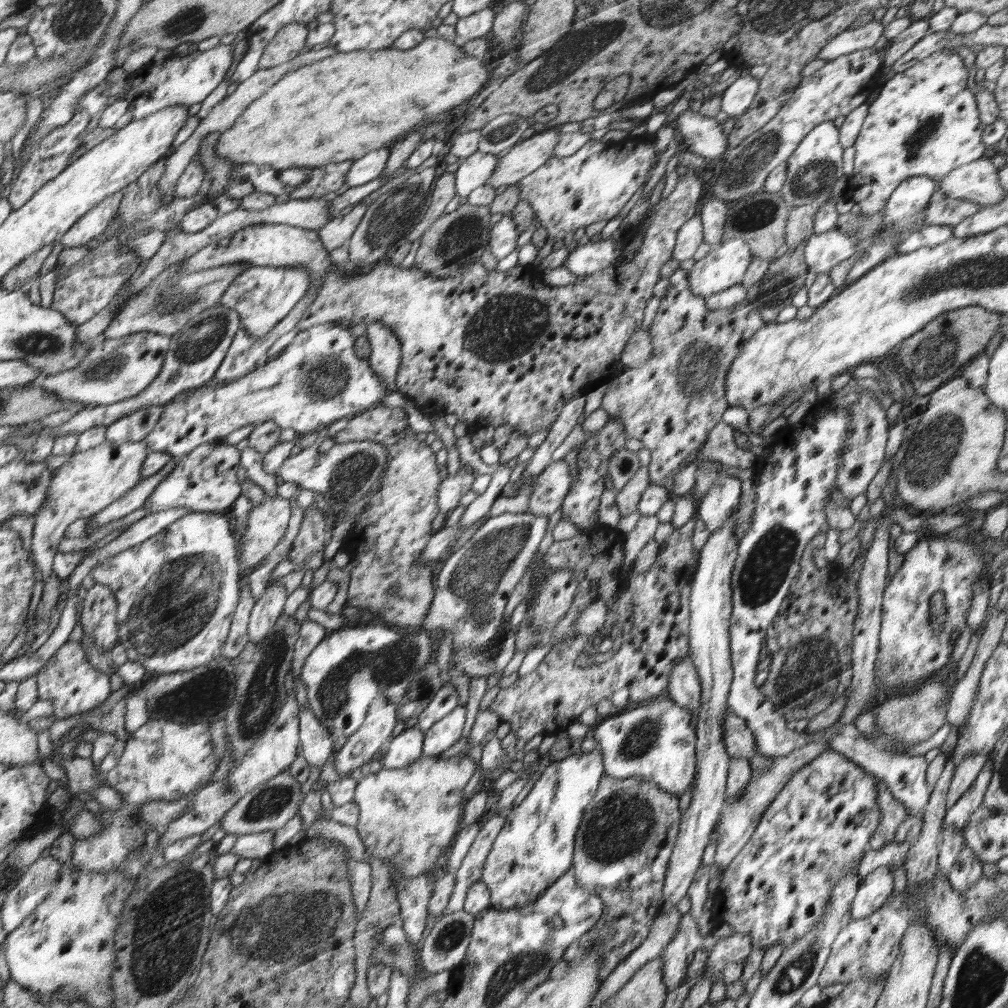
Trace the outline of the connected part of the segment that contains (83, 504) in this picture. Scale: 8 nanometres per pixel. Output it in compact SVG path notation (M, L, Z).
M105 440L90 450L76 452L72 460L59 468L59 473L54 478L53 489L49 492L48 505L36 516L33 554L37 568L43 574L44 584L50 577L54 577L55 560L60 553L60 542L64 540L67 530L77 520L90 519L134 486L140 485L143 481L140 479L141 464L148 453L148 443L143 440L121 445Z

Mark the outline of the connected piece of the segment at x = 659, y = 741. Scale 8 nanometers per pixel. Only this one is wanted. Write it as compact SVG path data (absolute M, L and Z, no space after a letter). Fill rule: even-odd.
M662 696L632 711L613 712L610 717L596 724L594 740L598 742L600 751L604 755L605 776L619 779L641 777L642 780L653 782L667 793L680 798L682 792L694 780L694 764L697 764L696 733L697 729L692 723L692 710L676 704L668 696Z

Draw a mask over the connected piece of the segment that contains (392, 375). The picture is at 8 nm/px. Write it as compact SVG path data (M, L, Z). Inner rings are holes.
M381 320L367 325L366 338L370 344L370 364L378 376L382 376L390 392L397 391L396 375L401 369L401 340Z

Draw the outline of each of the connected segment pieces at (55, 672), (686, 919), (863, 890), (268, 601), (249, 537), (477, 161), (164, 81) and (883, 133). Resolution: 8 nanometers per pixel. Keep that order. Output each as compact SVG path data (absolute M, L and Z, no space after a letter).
M68 641L37 674L40 698L53 700L54 715L58 719L66 720L76 714L89 713L102 704L110 694L108 676L92 666L89 654L84 650L80 641Z
M690 913L681 915L678 932L658 957L662 958L665 964L664 983L670 991L678 990L684 982L684 976L689 967L686 962L687 956L698 948L703 948L704 937L700 935L697 926L698 924Z
M882 866L869 873L859 882L858 891L852 902L851 920L870 916L878 910L894 890L894 877L889 866Z
M269 580L264 593L255 601L251 610L247 627L250 641L258 644L268 637L270 630L277 625L278 618L283 614L286 599L284 585Z
M264 493L262 502L251 502L247 524L239 537L243 542L241 567L247 575L272 552L288 528L290 501L277 493Z
M478 151L463 158L459 168L454 172L456 195L466 198L475 188L484 185L499 160L496 154L484 154Z
M218 45L212 50L204 52L197 50L184 57L168 58L161 65L153 65L142 78L134 78L134 86L130 87L130 77L121 73L120 68L113 68L107 80L113 79L112 93L116 98L125 98L129 106L133 108L132 120L140 120L156 113L157 110L169 108L169 106L190 107L192 104L202 102L224 80L226 72L232 66L232 52L235 45Z
M944 49L933 52L928 58L917 61L912 68L895 74L892 78L880 85L880 95L870 103L868 114L863 120L861 131L858 133L858 138L856 138L855 144L853 145L856 149L854 168L847 184L847 186L850 186L850 188L854 190L852 199L860 206L863 215L875 215L880 212L880 210L884 208L888 197L894 192L896 186L911 176L929 176L933 179L939 179L940 177L948 176L954 169L958 169L962 165L968 165L976 161L976 158L982 156L982 152L984 152L984 144L982 144L982 121L978 118L974 92L966 88L966 80L968 80L968 70L966 70L966 66L962 64L962 58L953 50Z

